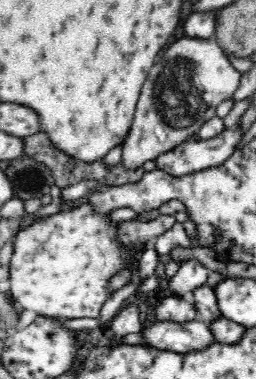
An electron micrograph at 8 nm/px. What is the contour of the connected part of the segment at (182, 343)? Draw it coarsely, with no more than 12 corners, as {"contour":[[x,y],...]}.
{"contour":[[156,321],[142,345],[174,353],[214,345],[209,324]]}

